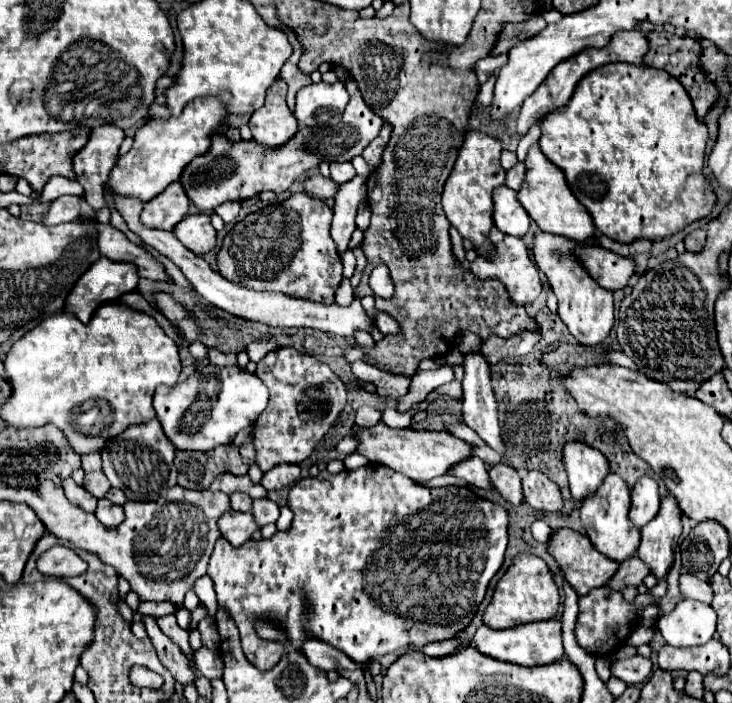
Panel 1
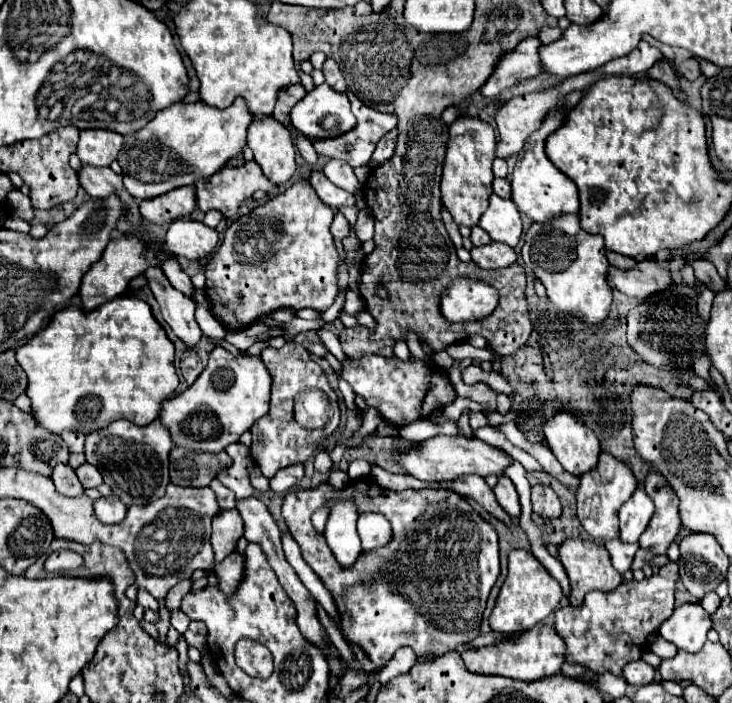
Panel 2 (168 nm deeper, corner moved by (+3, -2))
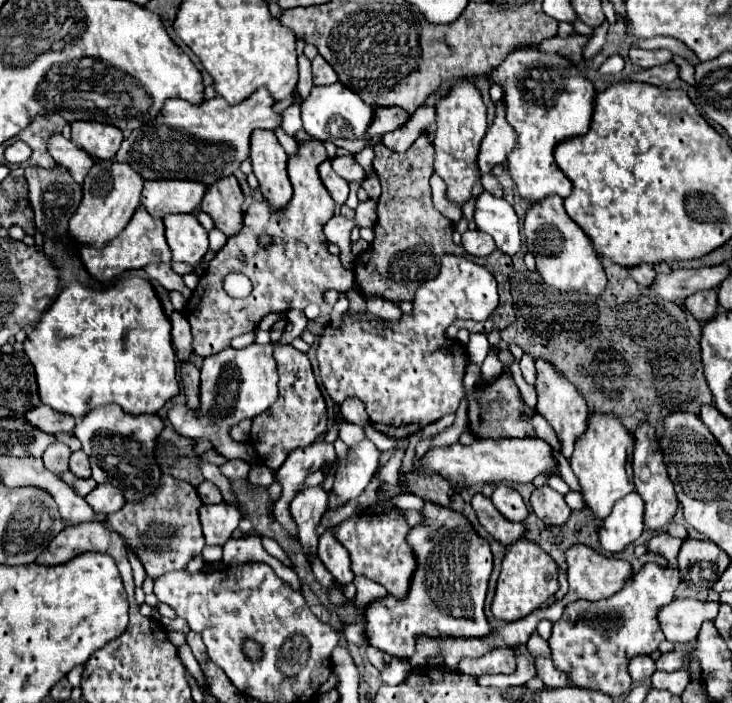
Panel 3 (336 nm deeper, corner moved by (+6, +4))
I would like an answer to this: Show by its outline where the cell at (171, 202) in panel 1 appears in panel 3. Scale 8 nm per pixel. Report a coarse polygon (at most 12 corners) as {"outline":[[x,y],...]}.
{"outline":[[145,182],[141,204],[155,218],[195,212],[205,184]]}

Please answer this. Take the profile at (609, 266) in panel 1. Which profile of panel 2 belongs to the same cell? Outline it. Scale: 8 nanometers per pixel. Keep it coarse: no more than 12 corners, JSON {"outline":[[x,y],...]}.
{"outline":[[640,260],[628,272],[610,268],[608,282],[644,300],[668,290],[668,268]]}

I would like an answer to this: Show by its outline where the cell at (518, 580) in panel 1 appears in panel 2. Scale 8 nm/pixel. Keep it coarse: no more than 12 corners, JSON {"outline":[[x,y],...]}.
{"outline":[[512,550],[490,614],[504,634],[544,622],[560,584],[528,550]]}

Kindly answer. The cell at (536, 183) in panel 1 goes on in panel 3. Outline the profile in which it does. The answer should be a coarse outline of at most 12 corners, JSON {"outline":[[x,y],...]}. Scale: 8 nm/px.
{"outline":[[533,46],[491,72],[519,134],[521,198],[567,198],[553,148],[585,134],[593,84]]}

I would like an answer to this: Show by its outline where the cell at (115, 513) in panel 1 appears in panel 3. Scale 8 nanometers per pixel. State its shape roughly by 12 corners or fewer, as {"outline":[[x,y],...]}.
{"outline":[[111,484],[85,496],[97,514],[117,512],[125,498]]}

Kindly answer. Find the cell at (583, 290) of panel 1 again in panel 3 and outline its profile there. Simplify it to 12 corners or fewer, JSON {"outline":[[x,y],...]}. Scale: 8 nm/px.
{"outline":[[561,196],[531,206],[523,232],[545,284],[601,296],[591,238]]}

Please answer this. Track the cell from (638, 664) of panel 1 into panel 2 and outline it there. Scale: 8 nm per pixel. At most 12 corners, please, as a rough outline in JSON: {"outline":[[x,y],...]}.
{"outline":[[644,660],[624,666],[624,680],[632,686],[646,686],[656,670]]}

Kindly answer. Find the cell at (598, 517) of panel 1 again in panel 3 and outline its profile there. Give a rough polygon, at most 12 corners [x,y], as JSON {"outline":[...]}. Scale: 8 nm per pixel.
{"outline":[[591,414],[569,462],[599,520],[635,490],[635,440]]}

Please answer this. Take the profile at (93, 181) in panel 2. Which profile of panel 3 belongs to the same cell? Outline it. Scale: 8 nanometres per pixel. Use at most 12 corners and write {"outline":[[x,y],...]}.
{"outline":[[61,134],[49,154],[75,182],[83,182],[95,160]]}

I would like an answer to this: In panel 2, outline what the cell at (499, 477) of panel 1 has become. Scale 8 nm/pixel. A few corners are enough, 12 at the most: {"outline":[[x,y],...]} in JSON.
{"outline":[[508,476],[494,488],[498,504],[512,516],[520,516],[516,488]]}

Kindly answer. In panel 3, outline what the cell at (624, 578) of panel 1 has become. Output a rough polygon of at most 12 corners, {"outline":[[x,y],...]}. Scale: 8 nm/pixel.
{"outline":[[669,534],[647,540],[647,552],[675,564],[683,540]]}

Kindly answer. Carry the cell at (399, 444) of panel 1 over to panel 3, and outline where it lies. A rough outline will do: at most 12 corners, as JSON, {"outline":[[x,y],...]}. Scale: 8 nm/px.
{"outline":[[475,438],[419,460],[451,486],[557,474],[541,438]]}

